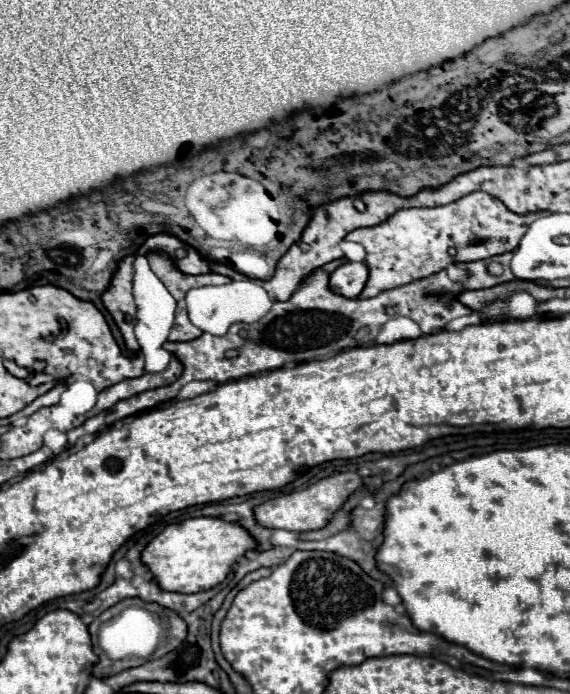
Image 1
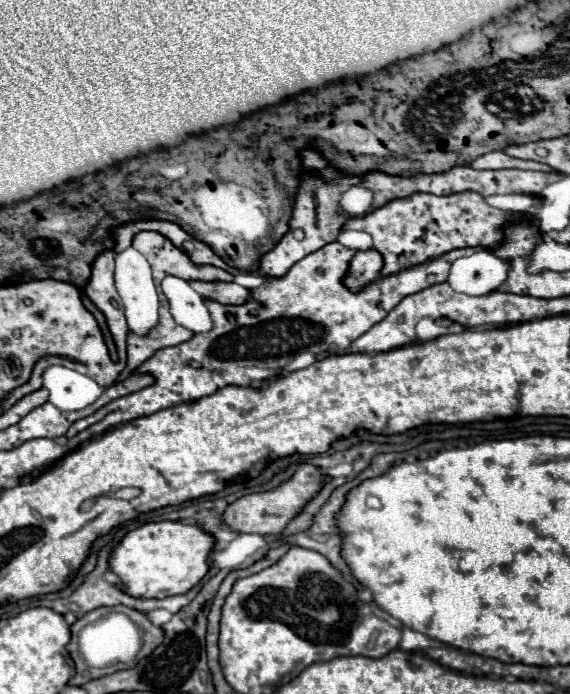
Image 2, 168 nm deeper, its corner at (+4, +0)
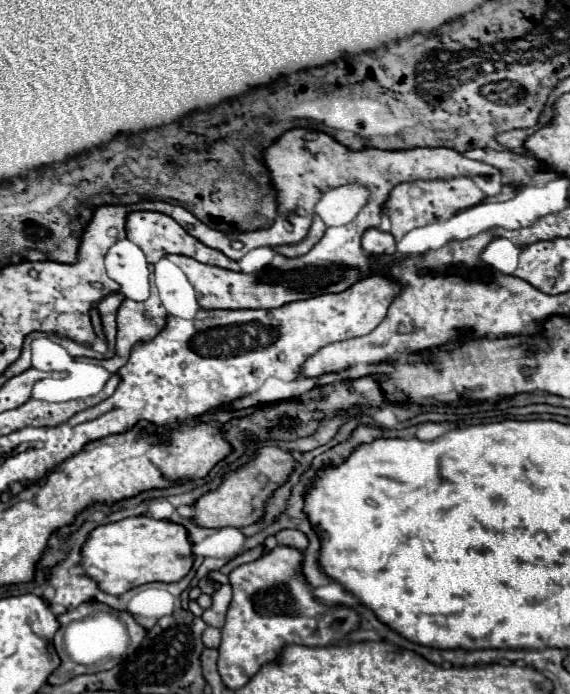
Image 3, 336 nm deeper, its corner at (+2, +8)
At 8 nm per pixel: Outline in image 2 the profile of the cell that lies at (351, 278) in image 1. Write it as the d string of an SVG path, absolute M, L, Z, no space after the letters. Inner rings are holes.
M375 248L369 250L359 250L349 266L349 272L345 276L345 286L351 288L353 292L361 290L365 284L371 284L381 276L381 252Z

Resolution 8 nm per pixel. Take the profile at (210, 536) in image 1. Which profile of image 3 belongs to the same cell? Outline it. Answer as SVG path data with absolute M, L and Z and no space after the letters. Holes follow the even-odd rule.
M135 516L95 528L83 546L81 566L87 576L97 580L99 588L111 594L123 594L149 582L169 584L185 578L193 568L193 544L189 532L181 524Z

